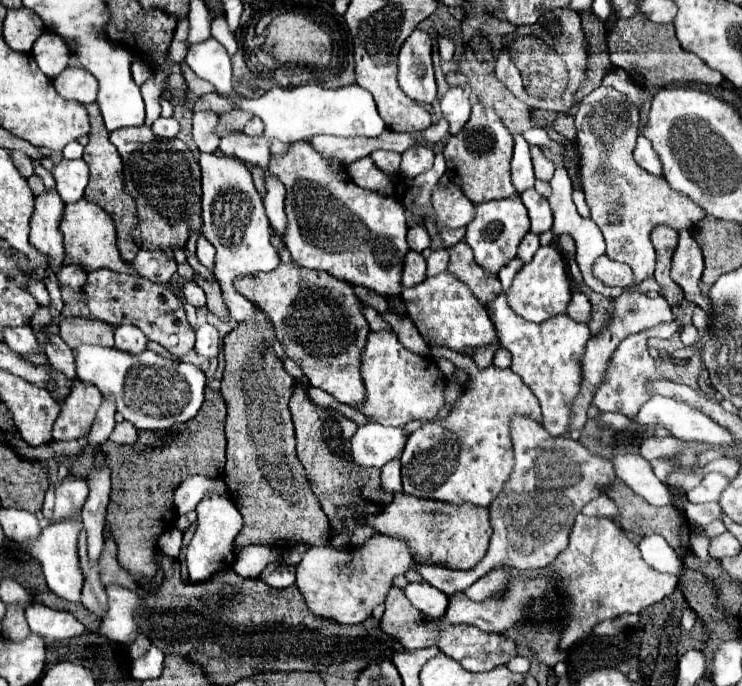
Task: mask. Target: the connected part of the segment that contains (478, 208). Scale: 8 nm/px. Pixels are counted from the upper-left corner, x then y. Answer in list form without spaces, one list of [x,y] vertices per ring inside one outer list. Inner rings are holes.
[[[510,196],[502,200],[490,200],[474,204],[474,220],[468,224],[466,230],[466,244],[472,248],[476,262],[490,274],[498,274],[502,266],[506,266],[514,256],[522,236],[528,232],[528,212],[522,204],[520,196]]]

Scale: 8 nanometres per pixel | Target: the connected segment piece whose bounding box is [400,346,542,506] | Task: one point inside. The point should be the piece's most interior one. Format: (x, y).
(467, 457)

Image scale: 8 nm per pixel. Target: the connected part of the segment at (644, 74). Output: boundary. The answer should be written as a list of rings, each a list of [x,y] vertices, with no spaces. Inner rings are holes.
[[[640,12],[632,18],[618,18],[606,36],[610,60],[616,68],[626,70],[638,86],[648,90],[668,86],[674,82],[702,82],[702,84],[720,84],[722,74],[706,66],[702,58],[692,52],[686,52],[674,32],[674,24],[650,24]]]

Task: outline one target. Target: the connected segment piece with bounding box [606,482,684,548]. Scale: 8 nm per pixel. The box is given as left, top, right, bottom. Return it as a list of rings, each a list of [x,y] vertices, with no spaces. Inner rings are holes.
[[[614,482],[606,494],[616,502],[620,516],[618,526],[638,536],[660,534],[672,548],[680,548],[680,528],[684,524],[682,510],[674,506],[652,506],[642,496],[634,494],[624,482]]]

